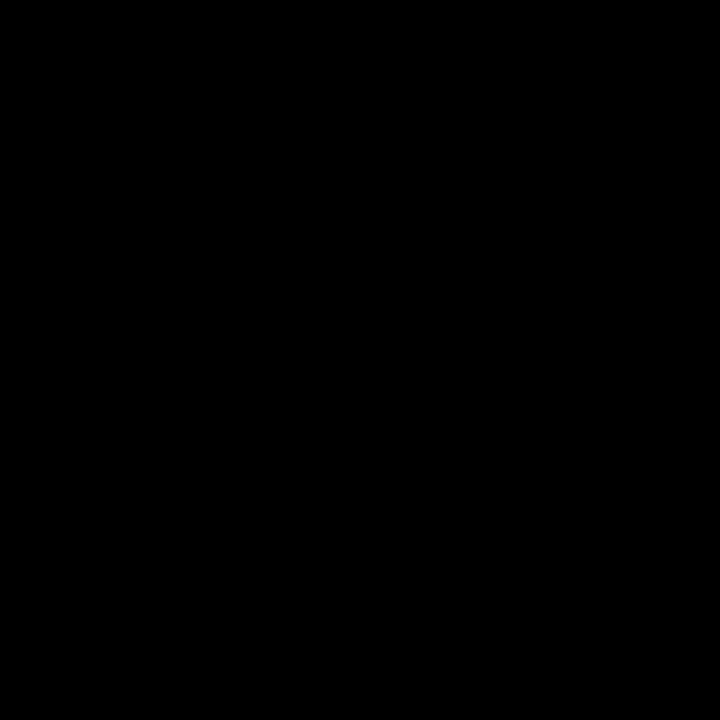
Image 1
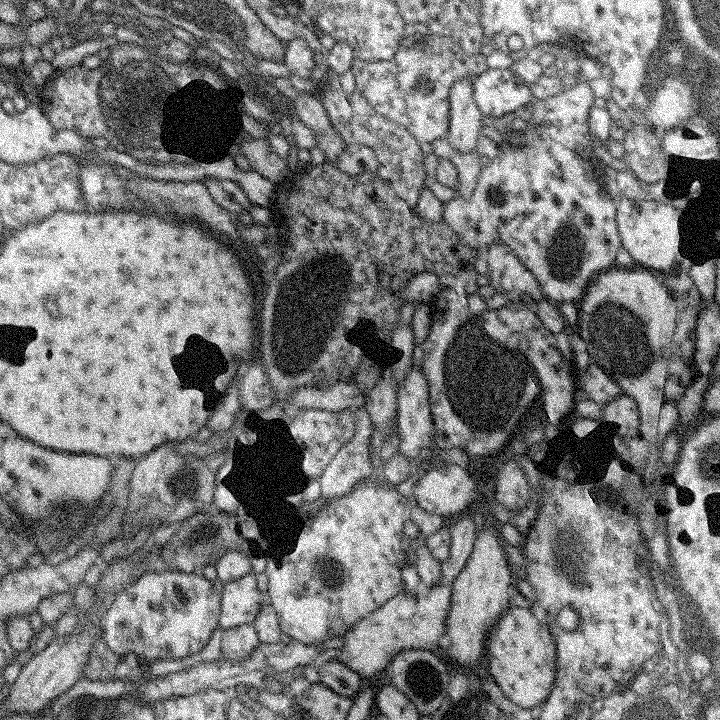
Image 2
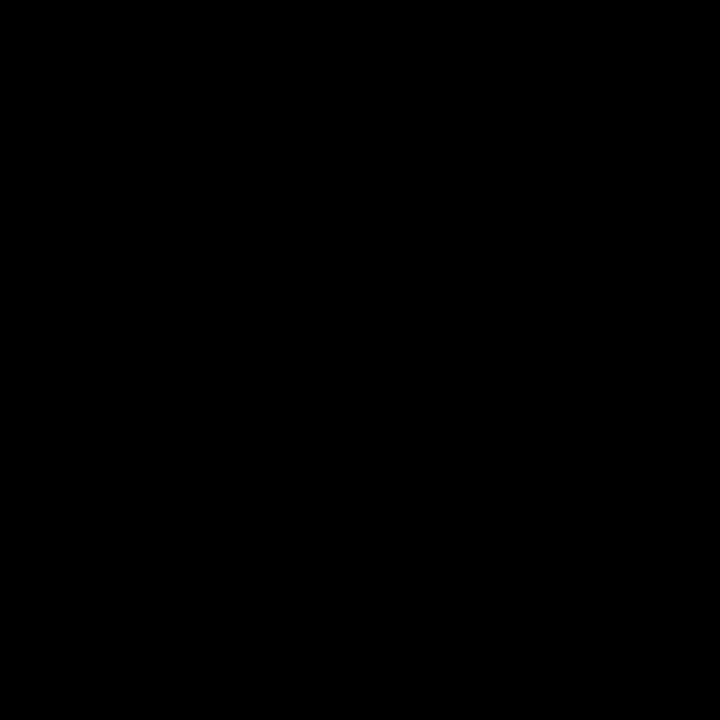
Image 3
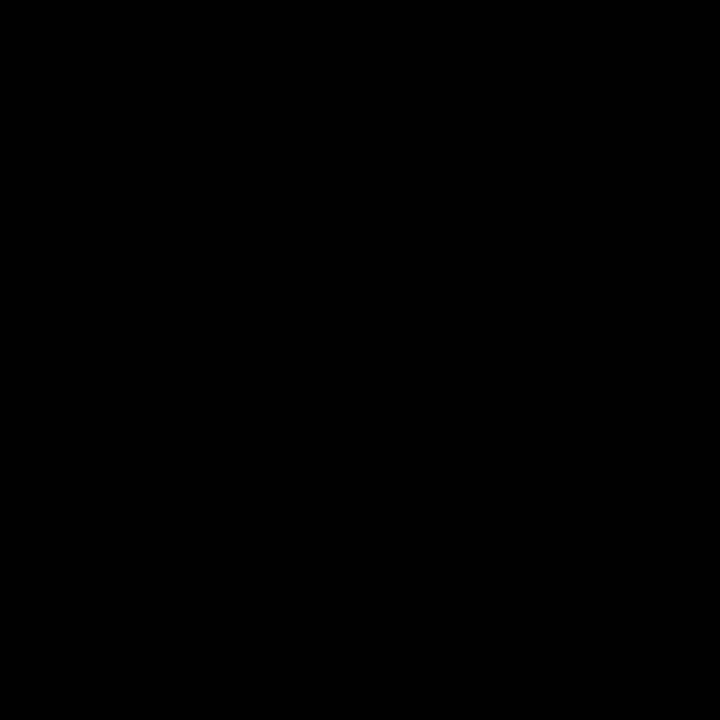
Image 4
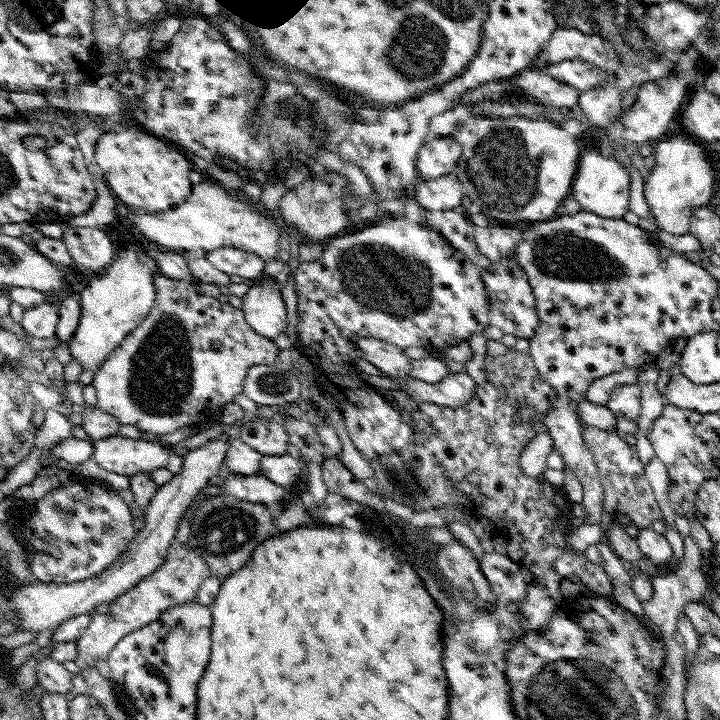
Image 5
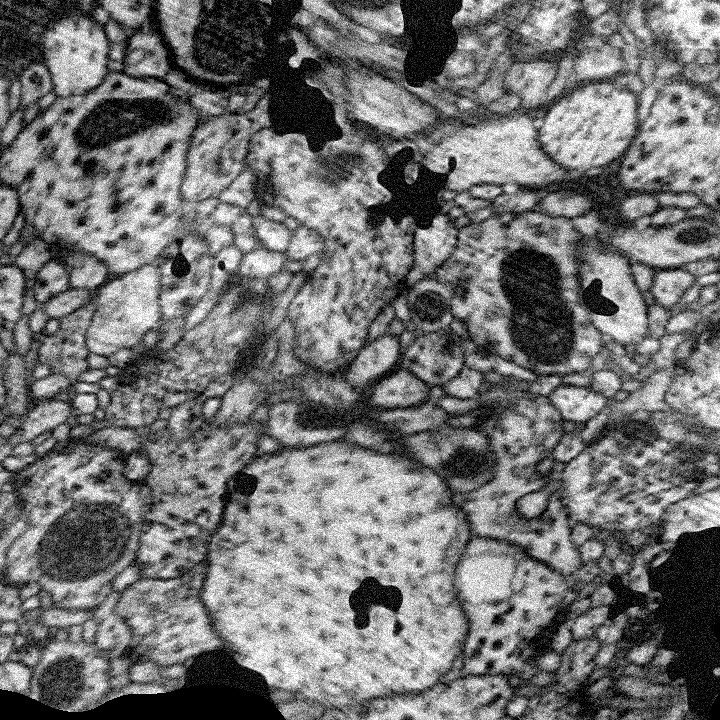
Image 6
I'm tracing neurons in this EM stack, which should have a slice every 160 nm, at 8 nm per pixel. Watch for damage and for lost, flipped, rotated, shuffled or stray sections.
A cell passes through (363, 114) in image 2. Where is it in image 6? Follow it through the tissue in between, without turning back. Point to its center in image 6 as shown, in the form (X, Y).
(66, 353)

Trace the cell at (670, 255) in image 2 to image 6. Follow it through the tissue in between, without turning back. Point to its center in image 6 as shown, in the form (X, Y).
(144, 57)

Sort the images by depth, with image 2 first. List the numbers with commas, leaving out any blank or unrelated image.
2, 5, 6

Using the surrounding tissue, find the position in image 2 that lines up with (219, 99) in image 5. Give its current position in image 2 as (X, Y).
(604, 600)

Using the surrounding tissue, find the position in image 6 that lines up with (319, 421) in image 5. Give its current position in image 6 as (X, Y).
(384, 330)

